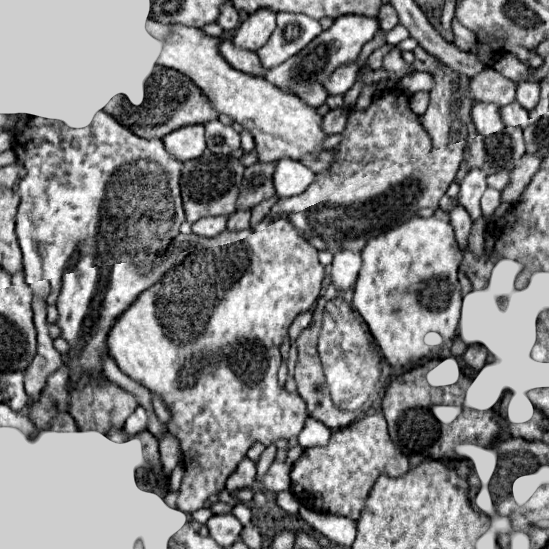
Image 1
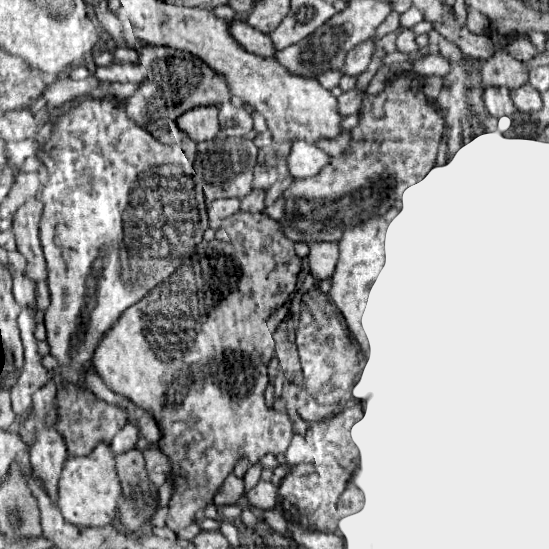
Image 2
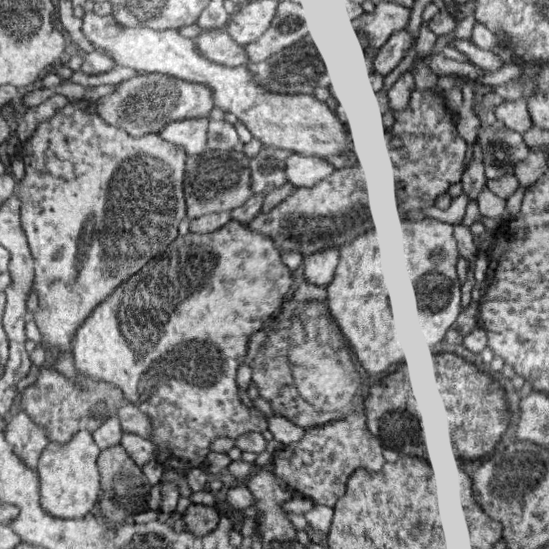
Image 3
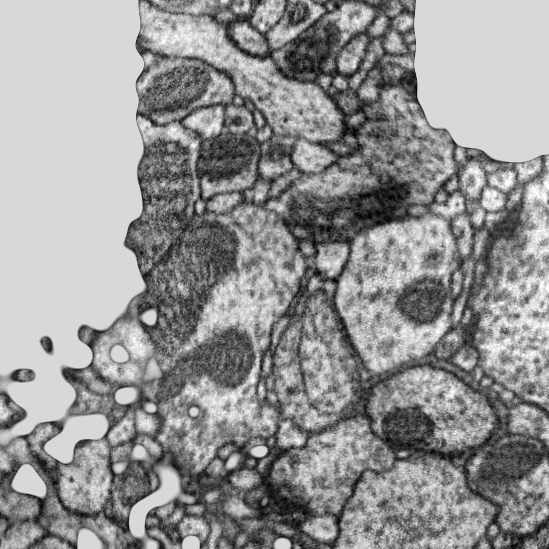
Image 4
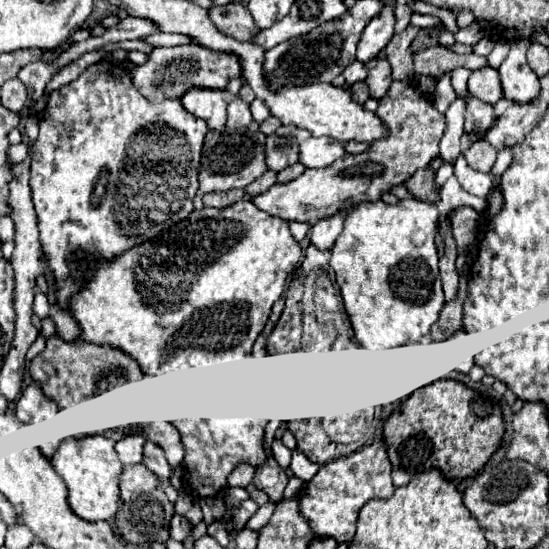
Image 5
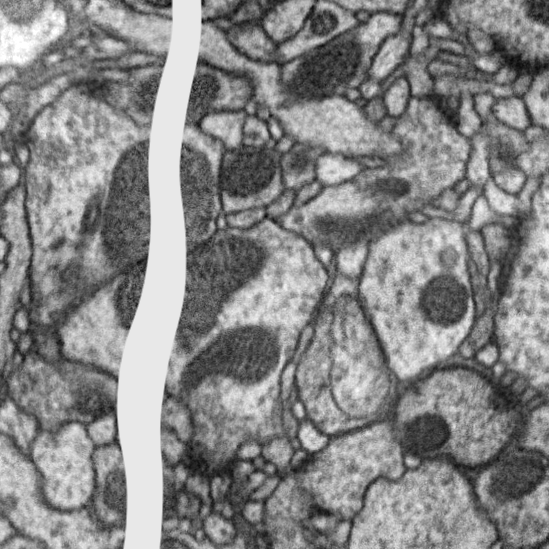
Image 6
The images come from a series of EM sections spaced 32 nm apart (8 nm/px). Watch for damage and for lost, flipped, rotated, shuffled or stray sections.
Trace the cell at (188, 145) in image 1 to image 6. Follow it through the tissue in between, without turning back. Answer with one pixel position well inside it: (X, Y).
(227, 127)

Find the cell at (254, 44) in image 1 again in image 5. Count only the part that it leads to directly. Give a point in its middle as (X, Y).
(271, 3)

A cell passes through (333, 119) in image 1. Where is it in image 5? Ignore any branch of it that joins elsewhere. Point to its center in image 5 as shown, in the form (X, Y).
(361, 91)

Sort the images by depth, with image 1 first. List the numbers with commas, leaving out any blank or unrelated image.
1, 2, 4, 3, 6, 5

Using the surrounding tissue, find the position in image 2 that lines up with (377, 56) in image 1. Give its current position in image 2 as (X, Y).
(390, 39)

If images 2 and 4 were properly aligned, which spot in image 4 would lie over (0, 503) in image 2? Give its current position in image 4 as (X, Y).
(0, 492)

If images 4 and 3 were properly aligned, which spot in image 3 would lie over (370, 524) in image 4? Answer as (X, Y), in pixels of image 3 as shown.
(360, 523)

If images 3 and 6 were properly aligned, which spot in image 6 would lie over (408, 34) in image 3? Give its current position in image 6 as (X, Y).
(402, 41)

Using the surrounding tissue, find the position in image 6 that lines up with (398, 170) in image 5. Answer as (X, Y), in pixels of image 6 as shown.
(423, 188)

